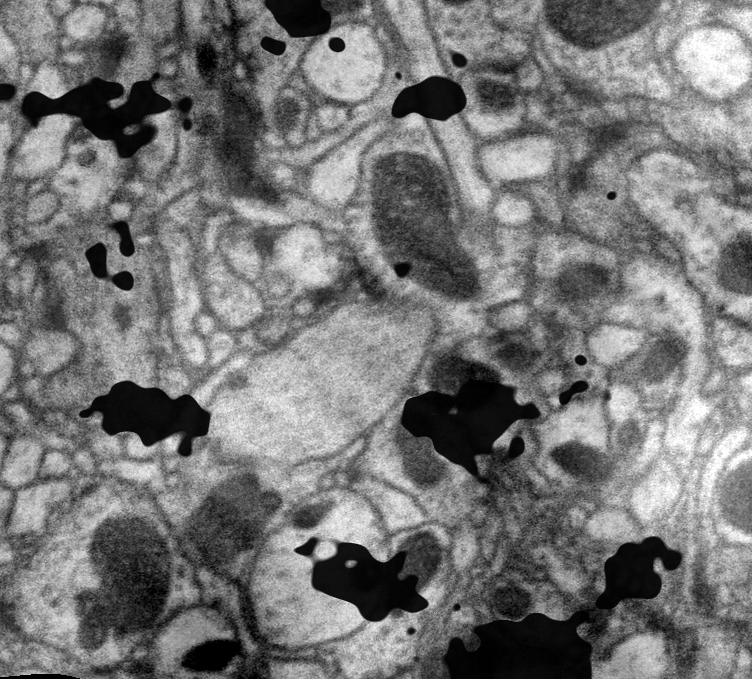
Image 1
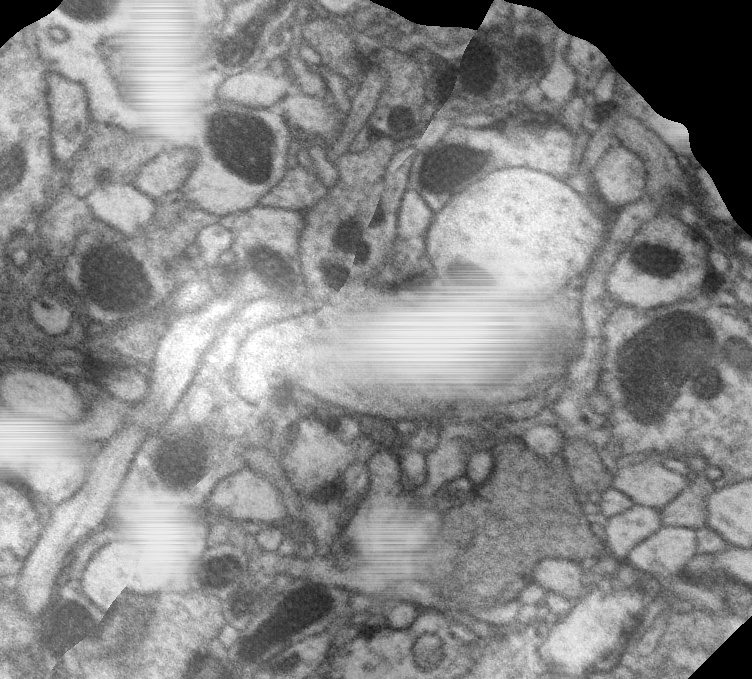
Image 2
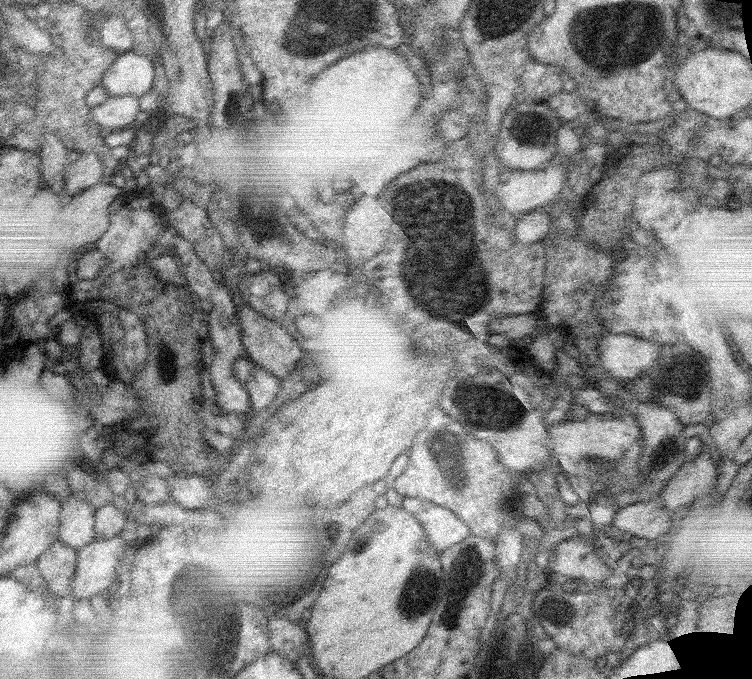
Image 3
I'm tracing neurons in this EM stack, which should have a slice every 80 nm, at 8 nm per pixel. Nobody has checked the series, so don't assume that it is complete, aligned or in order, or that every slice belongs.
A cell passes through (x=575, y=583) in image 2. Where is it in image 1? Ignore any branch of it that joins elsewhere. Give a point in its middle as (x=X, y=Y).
(x=48, y=349)

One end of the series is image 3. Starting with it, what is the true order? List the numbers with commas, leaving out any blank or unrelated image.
3, 1, 2

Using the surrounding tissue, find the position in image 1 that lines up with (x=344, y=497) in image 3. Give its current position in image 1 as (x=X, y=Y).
(x=289, y=468)

